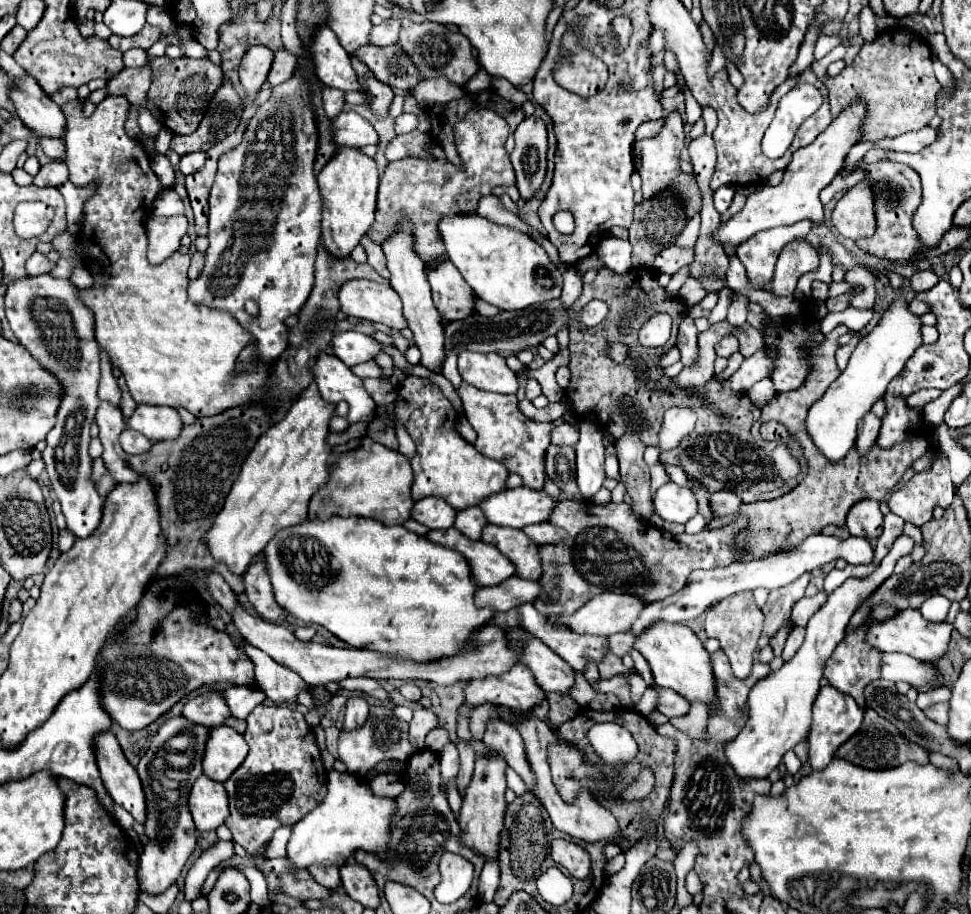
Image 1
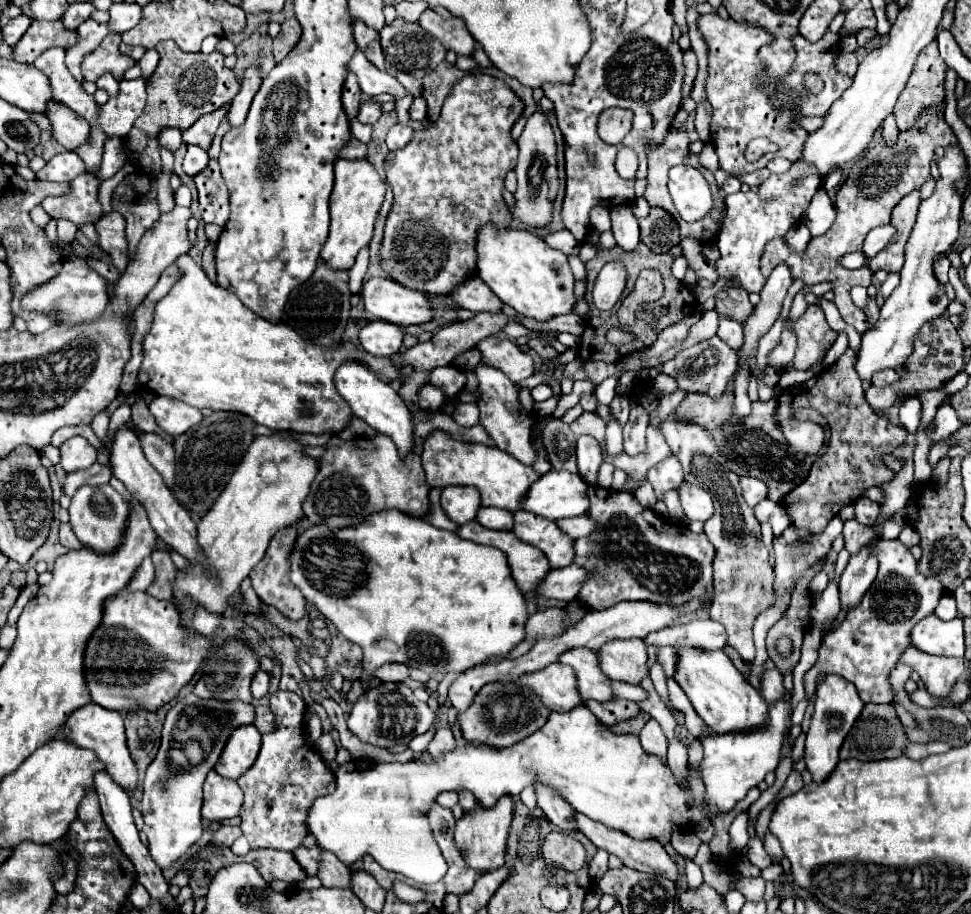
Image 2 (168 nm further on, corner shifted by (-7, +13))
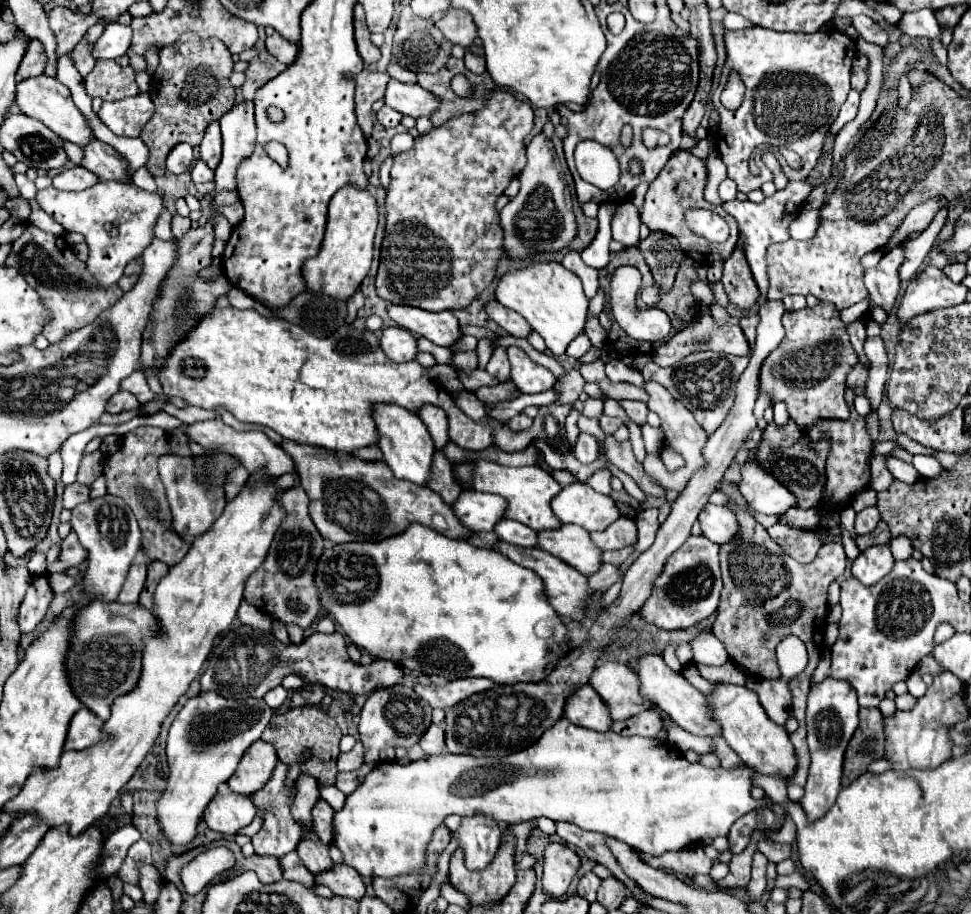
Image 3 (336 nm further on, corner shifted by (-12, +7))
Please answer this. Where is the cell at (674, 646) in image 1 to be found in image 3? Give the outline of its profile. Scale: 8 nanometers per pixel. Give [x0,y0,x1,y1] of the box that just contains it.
[708,684,796,780]

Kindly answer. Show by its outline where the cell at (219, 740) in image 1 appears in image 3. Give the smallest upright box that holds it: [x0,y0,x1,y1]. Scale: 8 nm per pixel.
[228,740,278,796]

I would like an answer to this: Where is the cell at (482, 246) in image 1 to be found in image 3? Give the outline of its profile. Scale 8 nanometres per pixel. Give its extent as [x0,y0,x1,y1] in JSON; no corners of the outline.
[496,262,588,356]

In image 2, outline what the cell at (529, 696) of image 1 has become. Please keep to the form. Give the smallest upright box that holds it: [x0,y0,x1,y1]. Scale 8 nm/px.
[515,664,585,712]

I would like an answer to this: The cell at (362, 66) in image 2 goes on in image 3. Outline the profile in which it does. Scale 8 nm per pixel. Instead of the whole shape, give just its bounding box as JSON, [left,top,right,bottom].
[384,80,440,118]

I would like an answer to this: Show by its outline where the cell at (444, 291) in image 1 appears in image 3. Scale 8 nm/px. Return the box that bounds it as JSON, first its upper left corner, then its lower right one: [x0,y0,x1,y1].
[486,302,532,338]

